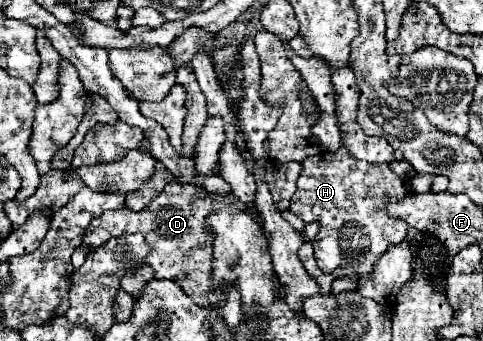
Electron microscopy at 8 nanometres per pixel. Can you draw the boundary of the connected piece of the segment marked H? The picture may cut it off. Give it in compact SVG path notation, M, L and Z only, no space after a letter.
M348 150L320 152L302 162L298 188L290 200L290 212L298 214L304 222L320 222L320 232L314 238L314 256L318 268L330 274L338 268L354 268L358 278L372 274L372 266L388 250L388 246L402 242L408 224L400 218L388 218L388 198L400 200L408 194L400 176L392 174L386 164L372 164L352 158Z

